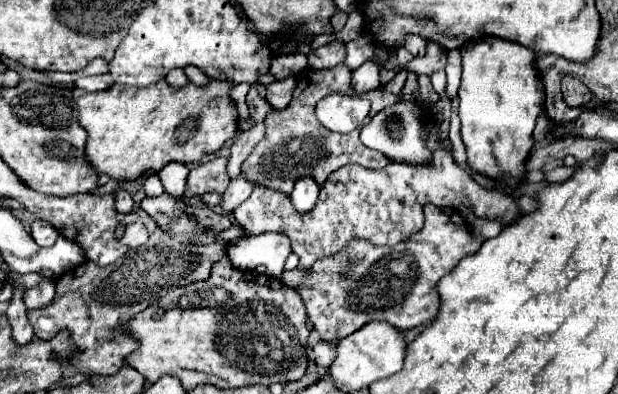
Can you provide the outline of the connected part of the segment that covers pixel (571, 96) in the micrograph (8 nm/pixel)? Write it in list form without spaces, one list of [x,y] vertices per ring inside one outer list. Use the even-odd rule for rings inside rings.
[[[563,78],[561,80],[561,92],[563,92],[563,100],[569,108],[575,108],[575,106],[581,106],[585,102],[591,100],[591,92],[587,90],[585,84],[581,84],[579,80],[573,80],[573,78]]]

